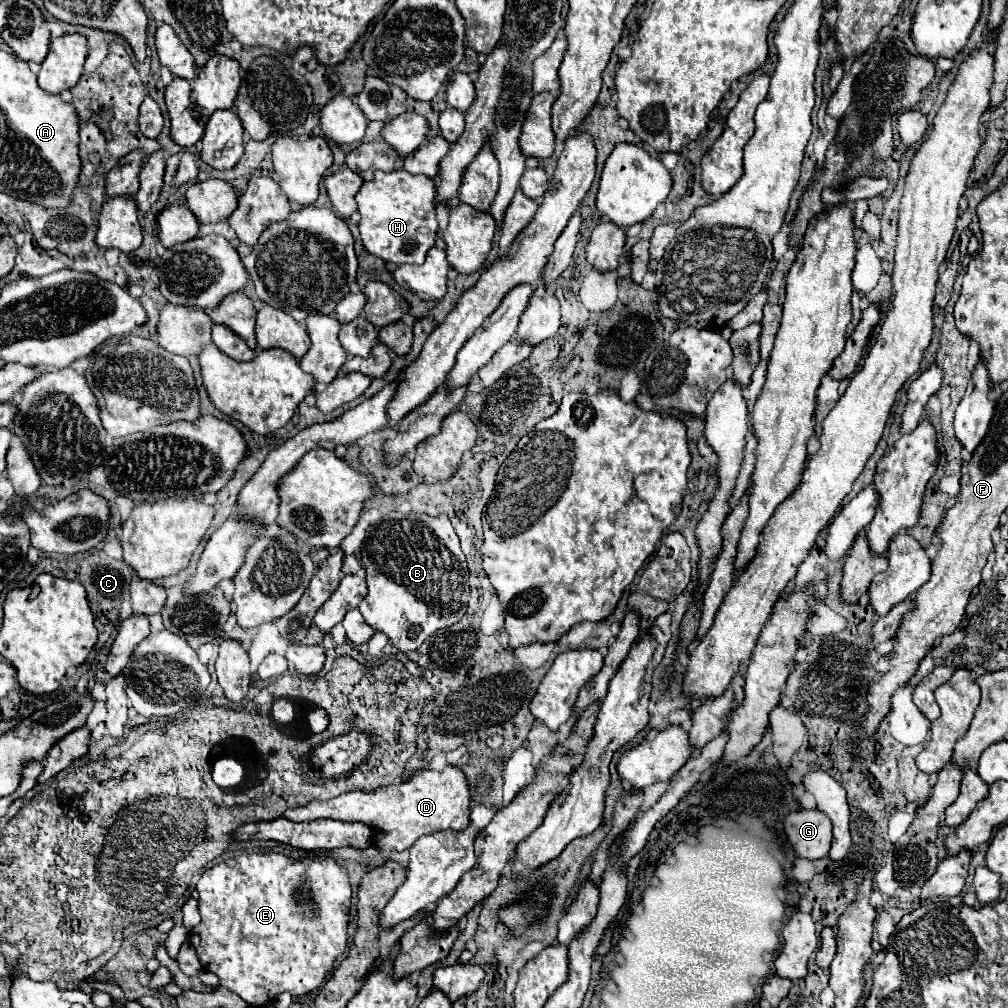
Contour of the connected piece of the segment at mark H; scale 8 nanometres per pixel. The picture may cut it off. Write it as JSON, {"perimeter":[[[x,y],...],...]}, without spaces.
{"perimeter":[[[404,169],[382,173],[376,171],[372,181],[362,183],[356,195],[360,219],[360,235],[366,251],[394,263],[394,265],[422,265],[426,253],[434,247],[438,223],[434,217],[436,185],[434,179],[424,175],[412,175]]]}

